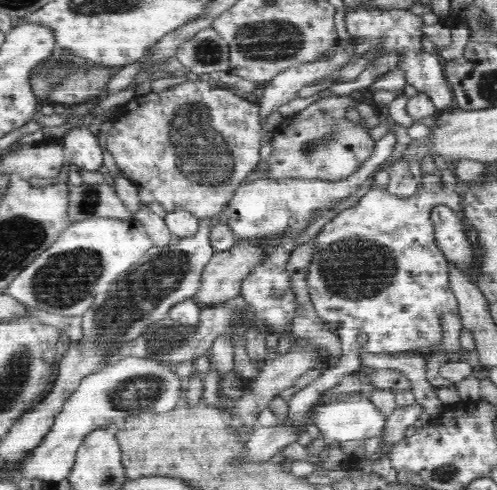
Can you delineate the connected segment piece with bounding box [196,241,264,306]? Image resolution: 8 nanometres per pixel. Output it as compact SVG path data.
M235 241L234 246L225 251L215 252L210 262L204 266L200 276L200 290L196 296L202 306L212 306L240 295L242 280L260 266L260 258L264 258L264 246L248 246L248 242Z

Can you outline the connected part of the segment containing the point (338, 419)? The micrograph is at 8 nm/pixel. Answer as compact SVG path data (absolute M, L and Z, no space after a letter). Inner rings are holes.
M353 397L318 404L314 425L331 442L368 440L382 434L387 418L374 406L371 398Z

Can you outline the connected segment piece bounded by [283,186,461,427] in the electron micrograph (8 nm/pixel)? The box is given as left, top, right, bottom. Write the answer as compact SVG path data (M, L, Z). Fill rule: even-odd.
M372 186L369 192L364 194L356 205L347 208L342 212L336 214L332 220L327 222L315 236L315 241L313 244L316 245L316 250L313 253L310 266L308 266L307 274L307 285L310 288L310 300L317 312L318 317L324 321L327 325L336 327L338 331L338 336L341 339L342 344L342 356L337 362L332 366L323 367L323 373L316 378L309 386L306 386L303 390L294 394L292 400L289 401L290 410L288 410L288 416L283 421L284 423L292 423L294 427L299 427L307 421L307 412L313 407L322 394L326 391L332 390L336 387L338 382L342 381L342 377L346 373L354 373L356 370L362 368L362 359L360 355L364 353L374 353L382 354L387 353L390 355L408 353L412 351L420 351L420 348L428 348L428 346L436 347L438 350L442 349L442 323L440 323L440 315L445 312L458 313L458 301L456 300L455 294L451 291L450 282L448 282L448 277L450 277L450 266L448 260L444 258L444 253L441 252L440 247L436 245L434 240L434 225L430 222L430 212L432 209L439 204L445 204L446 206L451 206L451 208L460 208L461 200L460 196L456 196L452 190L444 190L444 192L428 192L428 190L420 190L418 194L409 195L408 198L400 198L395 196L390 191L378 186ZM360 334L366 334L366 342L364 344L358 343L358 336Z

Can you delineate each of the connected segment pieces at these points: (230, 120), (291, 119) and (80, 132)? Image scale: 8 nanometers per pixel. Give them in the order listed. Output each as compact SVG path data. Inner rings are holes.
M201 77L196 81L187 80L178 85L169 87L162 92L153 92L142 96L132 97L130 101L119 107L118 113L112 120L112 128L106 134L106 148L112 154L116 166L120 172L131 180L136 187L147 188L152 192L154 200L158 201L162 208L171 213L176 209L186 209L189 213L197 216L200 220L205 218L214 218L218 215L224 206L228 206L231 197L234 196L235 190L245 182L246 178L256 170L260 162L260 144L264 133L264 125L261 122L259 106L234 95L227 87L215 85L208 78Z
M362 95L328 96L318 99L316 104L310 104L299 113L284 118L271 139L272 152L262 178L322 178L328 182L334 182L356 172L362 166L362 162L374 152L374 140L368 136L368 129L376 128L380 124L374 107L375 105ZM348 108L358 110L364 120L361 125L355 125L347 120L345 114Z
M88 127L72 128L63 134L63 153L73 168L98 171L102 163L102 148L98 137Z

